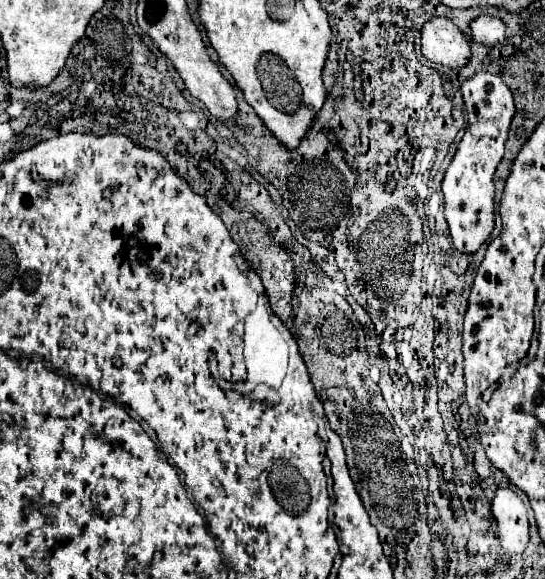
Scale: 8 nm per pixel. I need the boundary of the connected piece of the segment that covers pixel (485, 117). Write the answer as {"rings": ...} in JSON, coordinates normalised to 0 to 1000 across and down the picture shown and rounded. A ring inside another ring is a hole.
{"rings":[[[890,123],[853,136],[846,143],[846,164],[857,195],[857,226],[839,250],[839,264],[813,306],[809,326],[817,337],[817,378],[835,430],[846,437],[872,437],[908,389],[905,299],[923,271],[923,250],[945,199],[945,178],[923,136]]]}

